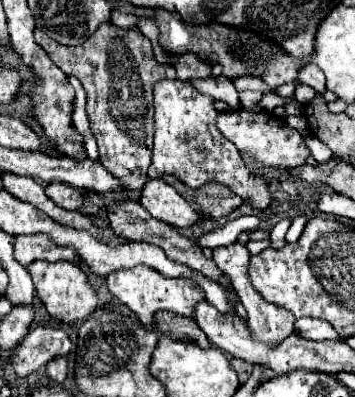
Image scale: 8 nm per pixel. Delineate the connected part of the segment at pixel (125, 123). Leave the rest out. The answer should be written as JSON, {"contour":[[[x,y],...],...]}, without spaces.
{"contour":[[[110,21],[102,23],[94,31],[94,35],[90,35],[82,45],[76,47],[56,43],[42,29],[36,29],[34,39],[44,47],[56,67],[60,67],[66,75],[74,75],[82,81],[88,93],[88,117],[94,137],[98,141],[100,163],[132,191],[130,195],[106,195],[106,205],[110,201],[138,201],[136,191],[140,191],[146,183],[146,171],[150,165],[152,149],[152,87],[162,79],[174,79],[174,67],[154,61],[152,43],[148,37],[142,35],[140,29],[122,29]]]}

